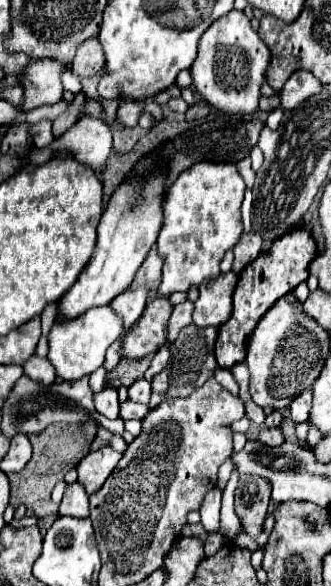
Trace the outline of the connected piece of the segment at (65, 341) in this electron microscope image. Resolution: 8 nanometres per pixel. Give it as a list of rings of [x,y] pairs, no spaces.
[[[110,304],[90,308],[76,318],[64,318],[62,322],[54,322],[54,326],[48,334],[48,344],[50,344],[48,358],[54,364],[58,378],[78,380],[86,374],[92,374],[96,368],[100,368],[104,364],[104,354],[106,354],[108,346],[114,340],[118,340],[118,336],[122,332],[124,332],[122,318],[112,310]]]

